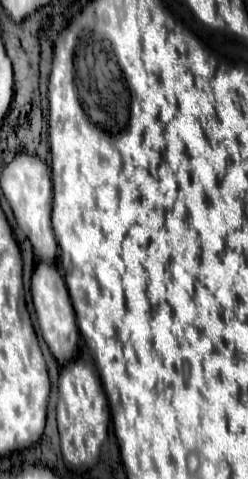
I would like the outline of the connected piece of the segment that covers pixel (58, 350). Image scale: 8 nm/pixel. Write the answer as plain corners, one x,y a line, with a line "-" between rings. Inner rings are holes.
38,262
32,274
32,302
34,302
34,312
42,330
42,336
50,348
50,352
54,354
54,358
58,360
58,364
68,362
76,348
78,348
78,340
80,340
80,330
76,326
76,314
72,308
72,302
68,298
68,288
66,282
58,270
58,266
54,262

